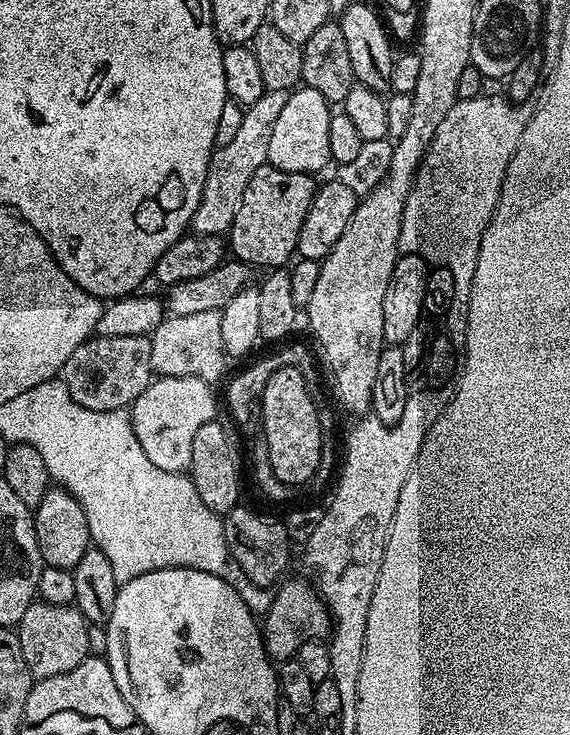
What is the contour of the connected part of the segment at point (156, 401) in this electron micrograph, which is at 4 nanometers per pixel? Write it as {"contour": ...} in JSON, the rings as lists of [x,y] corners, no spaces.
{"contour":[[[162,376],[153,379],[141,396],[131,404],[130,415],[134,434],[146,450],[146,458],[161,470],[187,473],[192,466],[194,434],[198,434],[206,422],[217,419],[216,396],[213,385],[202,382],[202,378],[170,378]]]}

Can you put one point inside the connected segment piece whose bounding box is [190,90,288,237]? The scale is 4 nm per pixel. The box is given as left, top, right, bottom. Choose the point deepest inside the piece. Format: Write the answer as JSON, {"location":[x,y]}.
{"location":[232,165]}

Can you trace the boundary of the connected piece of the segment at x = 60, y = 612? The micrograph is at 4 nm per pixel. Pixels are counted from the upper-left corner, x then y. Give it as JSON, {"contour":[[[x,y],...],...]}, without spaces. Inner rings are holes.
{"contour":[[[41,600],[33,601],[16,626],[17,636],[22,642],[22,654],[33,679],[37,681],[70,672],[83,662],[92,650],[88,629],[88,621],[75,605],[54,606]]]}

